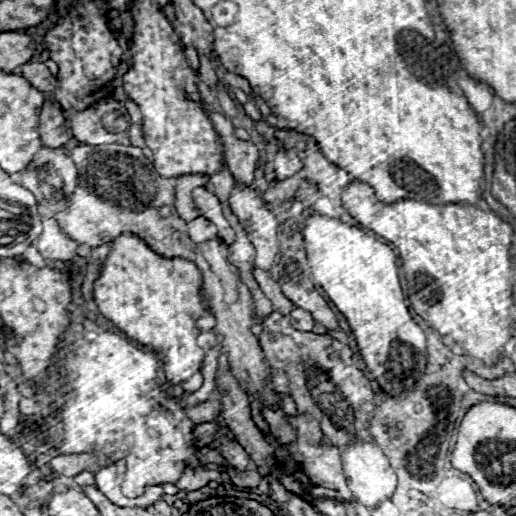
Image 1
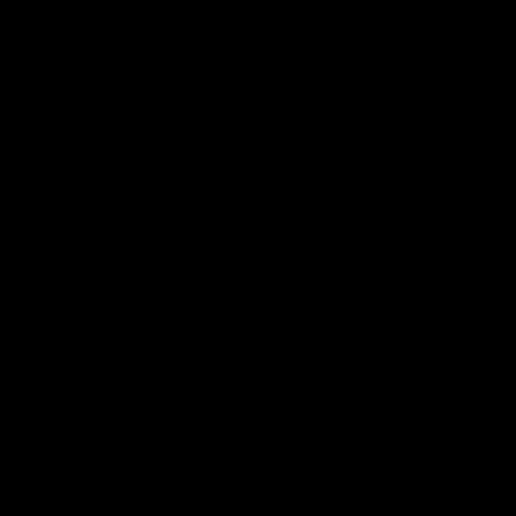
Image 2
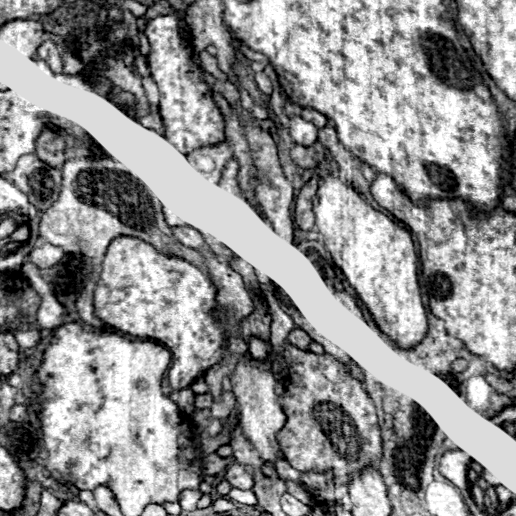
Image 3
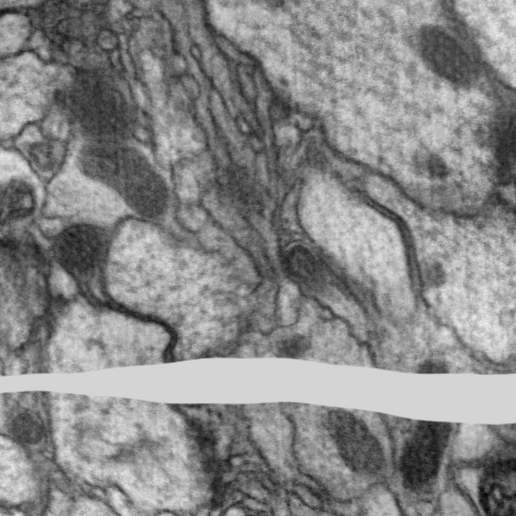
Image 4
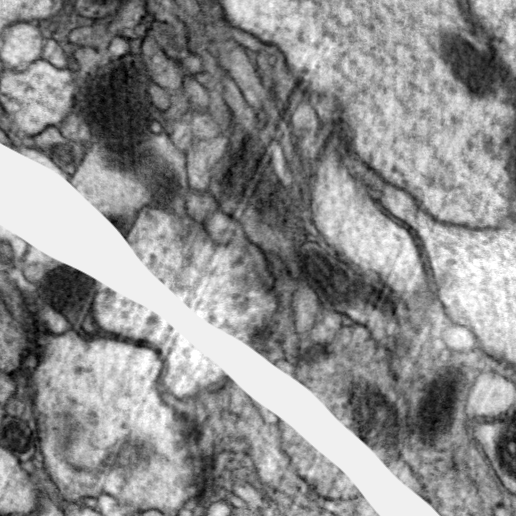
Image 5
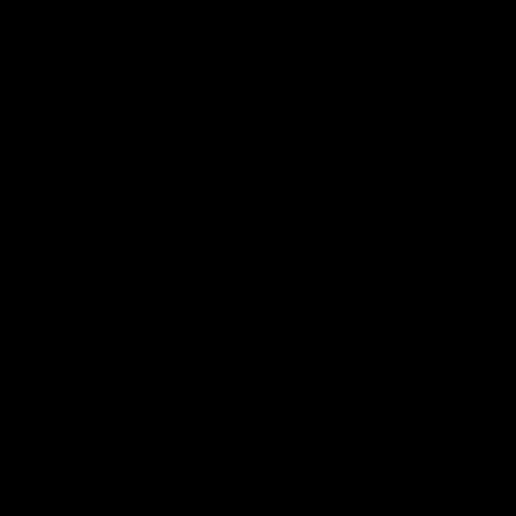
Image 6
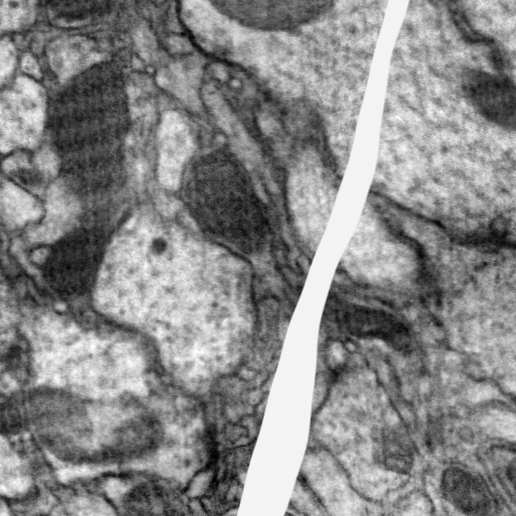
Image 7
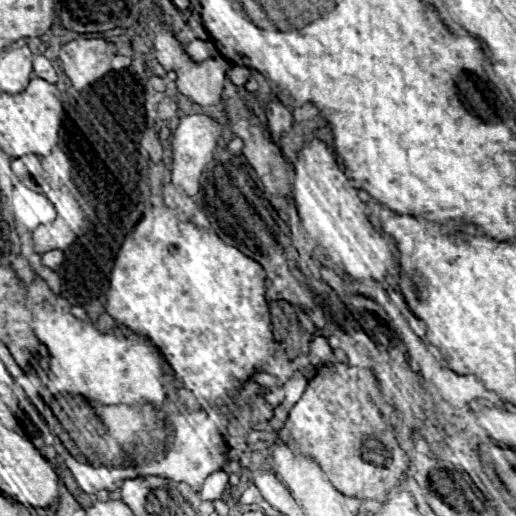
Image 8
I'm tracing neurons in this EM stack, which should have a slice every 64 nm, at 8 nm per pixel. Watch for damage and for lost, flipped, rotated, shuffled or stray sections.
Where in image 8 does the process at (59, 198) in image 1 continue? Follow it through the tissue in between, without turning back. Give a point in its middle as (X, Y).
(28, 169)

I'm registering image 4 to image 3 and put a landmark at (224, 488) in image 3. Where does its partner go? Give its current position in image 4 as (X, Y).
(235, 496)

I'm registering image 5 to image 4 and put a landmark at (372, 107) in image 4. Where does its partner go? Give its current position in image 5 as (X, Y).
(390, 107)

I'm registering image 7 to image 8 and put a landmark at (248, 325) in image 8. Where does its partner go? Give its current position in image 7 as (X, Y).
(236, 322)

